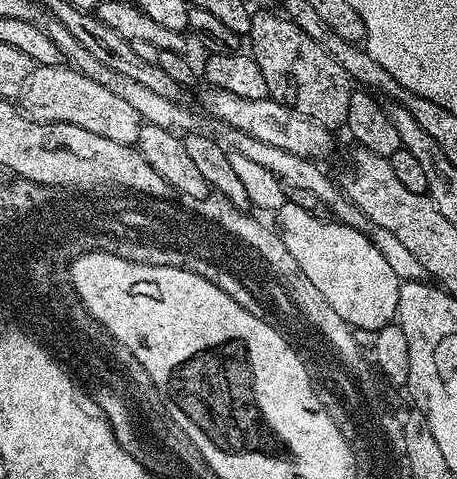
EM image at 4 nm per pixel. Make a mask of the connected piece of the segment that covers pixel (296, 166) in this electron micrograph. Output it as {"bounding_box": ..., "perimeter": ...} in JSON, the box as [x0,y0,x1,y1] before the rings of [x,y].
{"bounding_box":[205,120,368,231],"perimeter":[[[211,120],[209,122],[207,130],[205,130],[206,137],[216,142],[221,149],[228,152],[241,152],[241,156],[269,168],[269,172],[273,172],[273,176],[281,179],[284,187],[292,186],[293,188],[301,188],[301,192],[313,192],[313,196],[317,196],[317,200],[325,200],[325,204],[331,209],[332,215],[344,226],[352,226],[354,230],[366,231],[368,229],[367,217],[347,199],[346,193],[340,187],[338,190],[331,183],[330,178],[319,168],[320,163],[318,161],[302,158],[293,152],[285,152],[281,148],[277,148],[277,144],[265,144],[265,140],[257,140],[251,134],[234,130],[233,127],[220,124],[218,121]]]}

